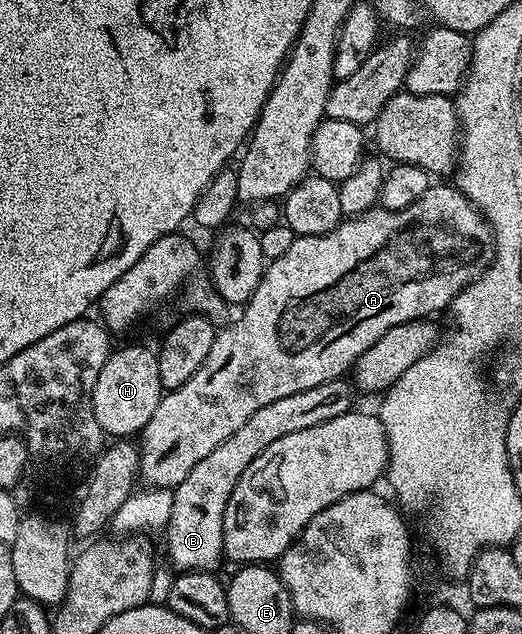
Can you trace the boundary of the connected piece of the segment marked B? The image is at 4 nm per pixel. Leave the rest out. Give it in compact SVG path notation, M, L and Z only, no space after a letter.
M344 377L336 378L327 384L315 384L315 388L307 388L303 392L294 392L291 396L283 396L272 404L259 408L254 412L247 424L242 424L236 432L231 432L219 448L215 448L208 456L203 456L191 472L173 490L171 516L165 525L165 550L169 553L169 562L174 571L186 570L216 571L217 565L223 562L223 516L227 508L227 500L231 500L231 492L243 476L247 464L263 452L279 436L291 436L291 432L303 432L303 428L315 428L315 424L323 424L327 420L335 420L335 416L343 416L354 409L353 394L355 390Z

